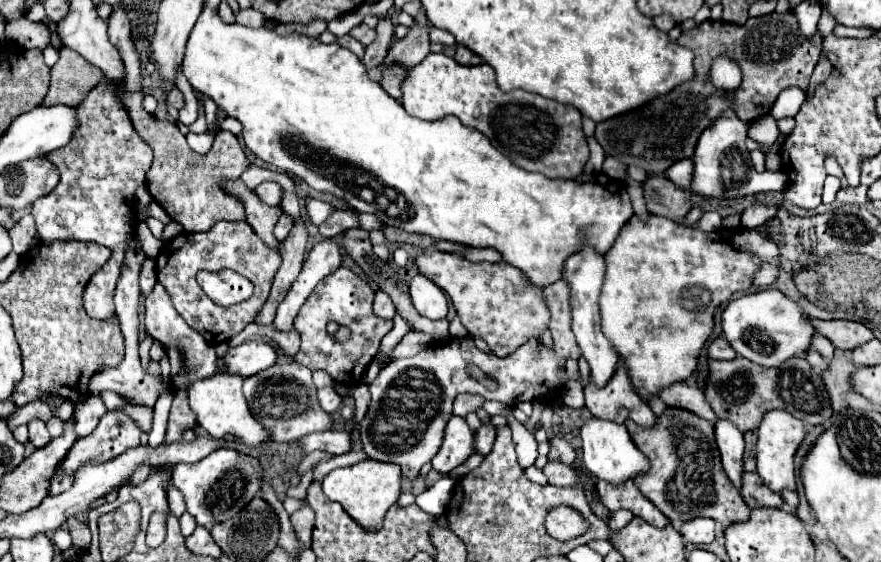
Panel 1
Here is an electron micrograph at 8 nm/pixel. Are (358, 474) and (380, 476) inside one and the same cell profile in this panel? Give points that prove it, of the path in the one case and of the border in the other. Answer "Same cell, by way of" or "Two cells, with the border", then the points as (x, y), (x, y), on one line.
Same cell, by way of (369, 476)

